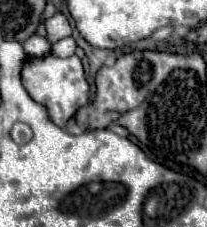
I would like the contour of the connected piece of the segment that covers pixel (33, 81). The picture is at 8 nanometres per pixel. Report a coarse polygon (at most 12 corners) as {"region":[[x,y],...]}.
{"region":[[77,56],[31,58],[29,96],[65,126],[85,106],[89,84]]}

